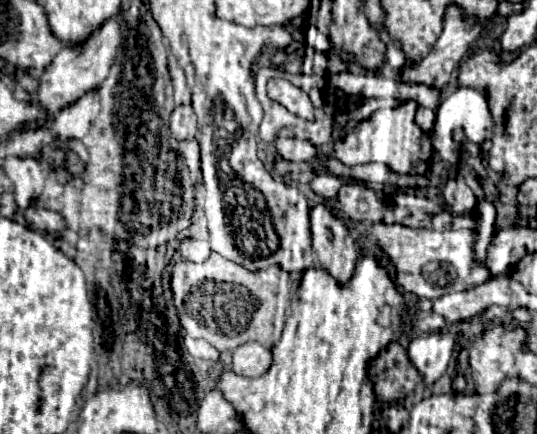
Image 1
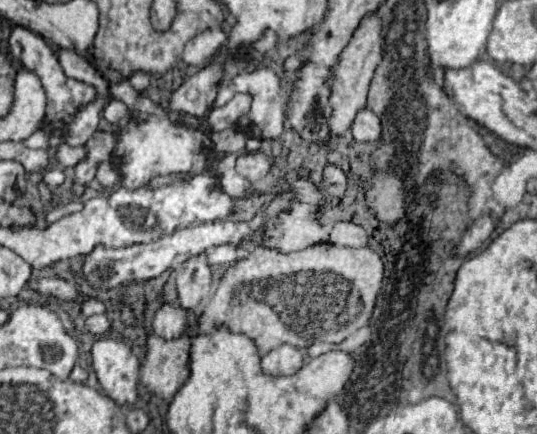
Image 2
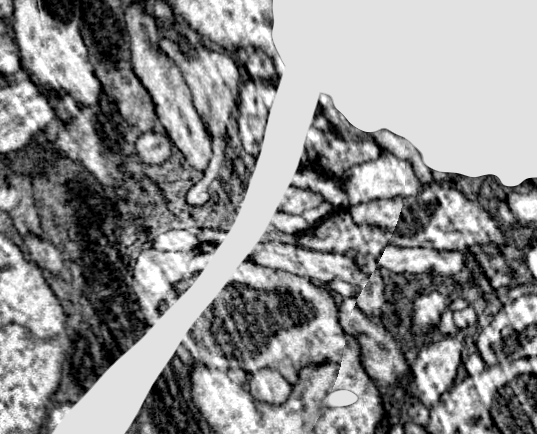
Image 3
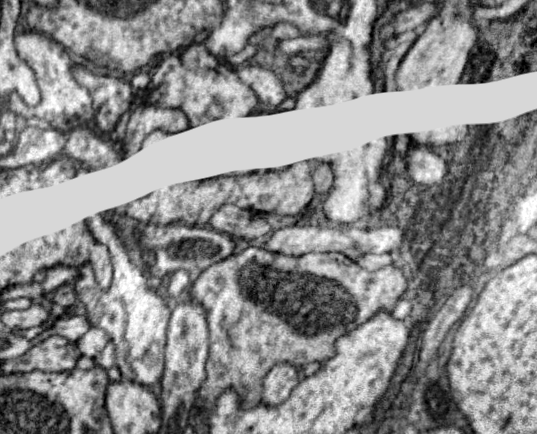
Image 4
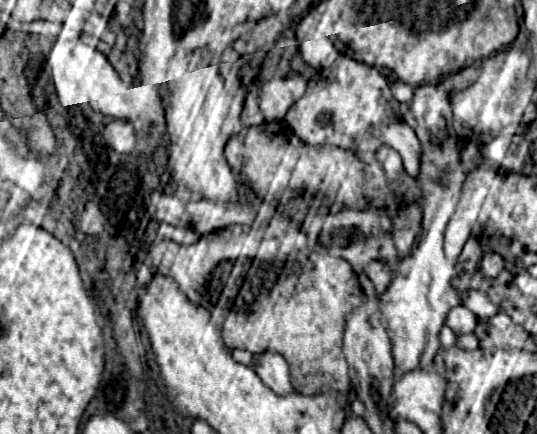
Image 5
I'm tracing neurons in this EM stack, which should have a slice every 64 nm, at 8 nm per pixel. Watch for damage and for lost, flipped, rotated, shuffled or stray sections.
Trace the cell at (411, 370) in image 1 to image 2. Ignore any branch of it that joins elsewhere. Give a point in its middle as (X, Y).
(165, 369)

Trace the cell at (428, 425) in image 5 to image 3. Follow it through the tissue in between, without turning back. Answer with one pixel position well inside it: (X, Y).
(435, 369)

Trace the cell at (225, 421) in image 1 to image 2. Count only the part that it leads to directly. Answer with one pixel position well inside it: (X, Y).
(331, 424)

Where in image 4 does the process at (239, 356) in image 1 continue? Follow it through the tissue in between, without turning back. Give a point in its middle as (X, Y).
(278, 383)

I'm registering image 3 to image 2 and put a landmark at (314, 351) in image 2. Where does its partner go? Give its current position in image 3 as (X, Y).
(236, 375)

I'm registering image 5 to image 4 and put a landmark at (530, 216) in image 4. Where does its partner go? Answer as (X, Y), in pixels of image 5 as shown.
(29, 181)

